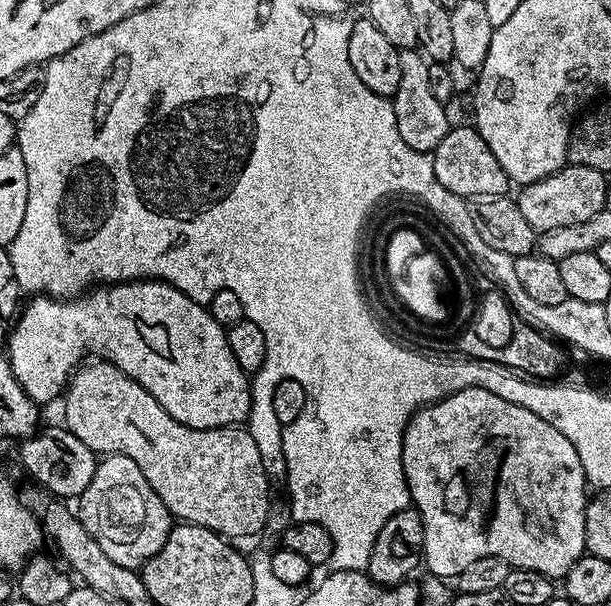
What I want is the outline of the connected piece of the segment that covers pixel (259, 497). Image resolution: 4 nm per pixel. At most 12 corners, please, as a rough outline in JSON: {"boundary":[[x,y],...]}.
{"boundary":[[113,363],[67,383],[64,425],[122,454],[174,519],[257,534],[269,478],[240,425],[179,424]]}

